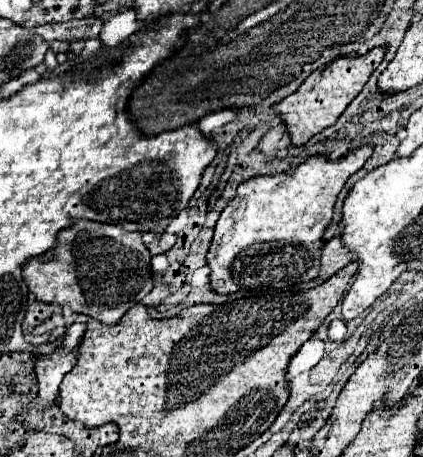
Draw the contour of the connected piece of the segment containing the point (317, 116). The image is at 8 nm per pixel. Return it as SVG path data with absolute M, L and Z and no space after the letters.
M386 45L374 47L366 55L352 55L352 57L338 57L332 61L324 71L314 71L296 93L288 95L280 103L274 105L274 111L282 117L286 127L290 129L292 145L300 147L326 127L332 127L336 119L344 113L344 109L350 105L350 101L364 89L364 85L370 79L370 73L382 63L386 55Z

